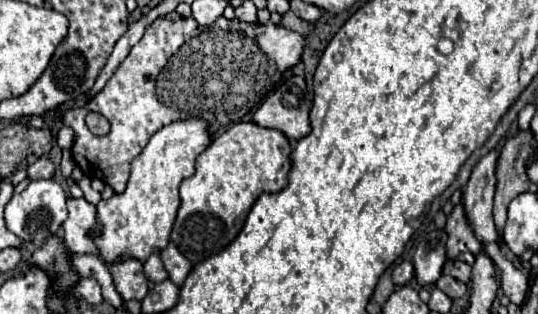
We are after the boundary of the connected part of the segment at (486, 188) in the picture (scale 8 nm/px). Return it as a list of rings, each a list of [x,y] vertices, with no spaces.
[[[491,150],[487,156],[479,160],[473,168],[471,178],[467,182],[467,190],[463,194],[463,206],[467,212],[467,220],[475,230],[475,236],[483,242],[499,242],[499,232],[493,224],[493,196],[497,186],[497,160],[499,150]]]

